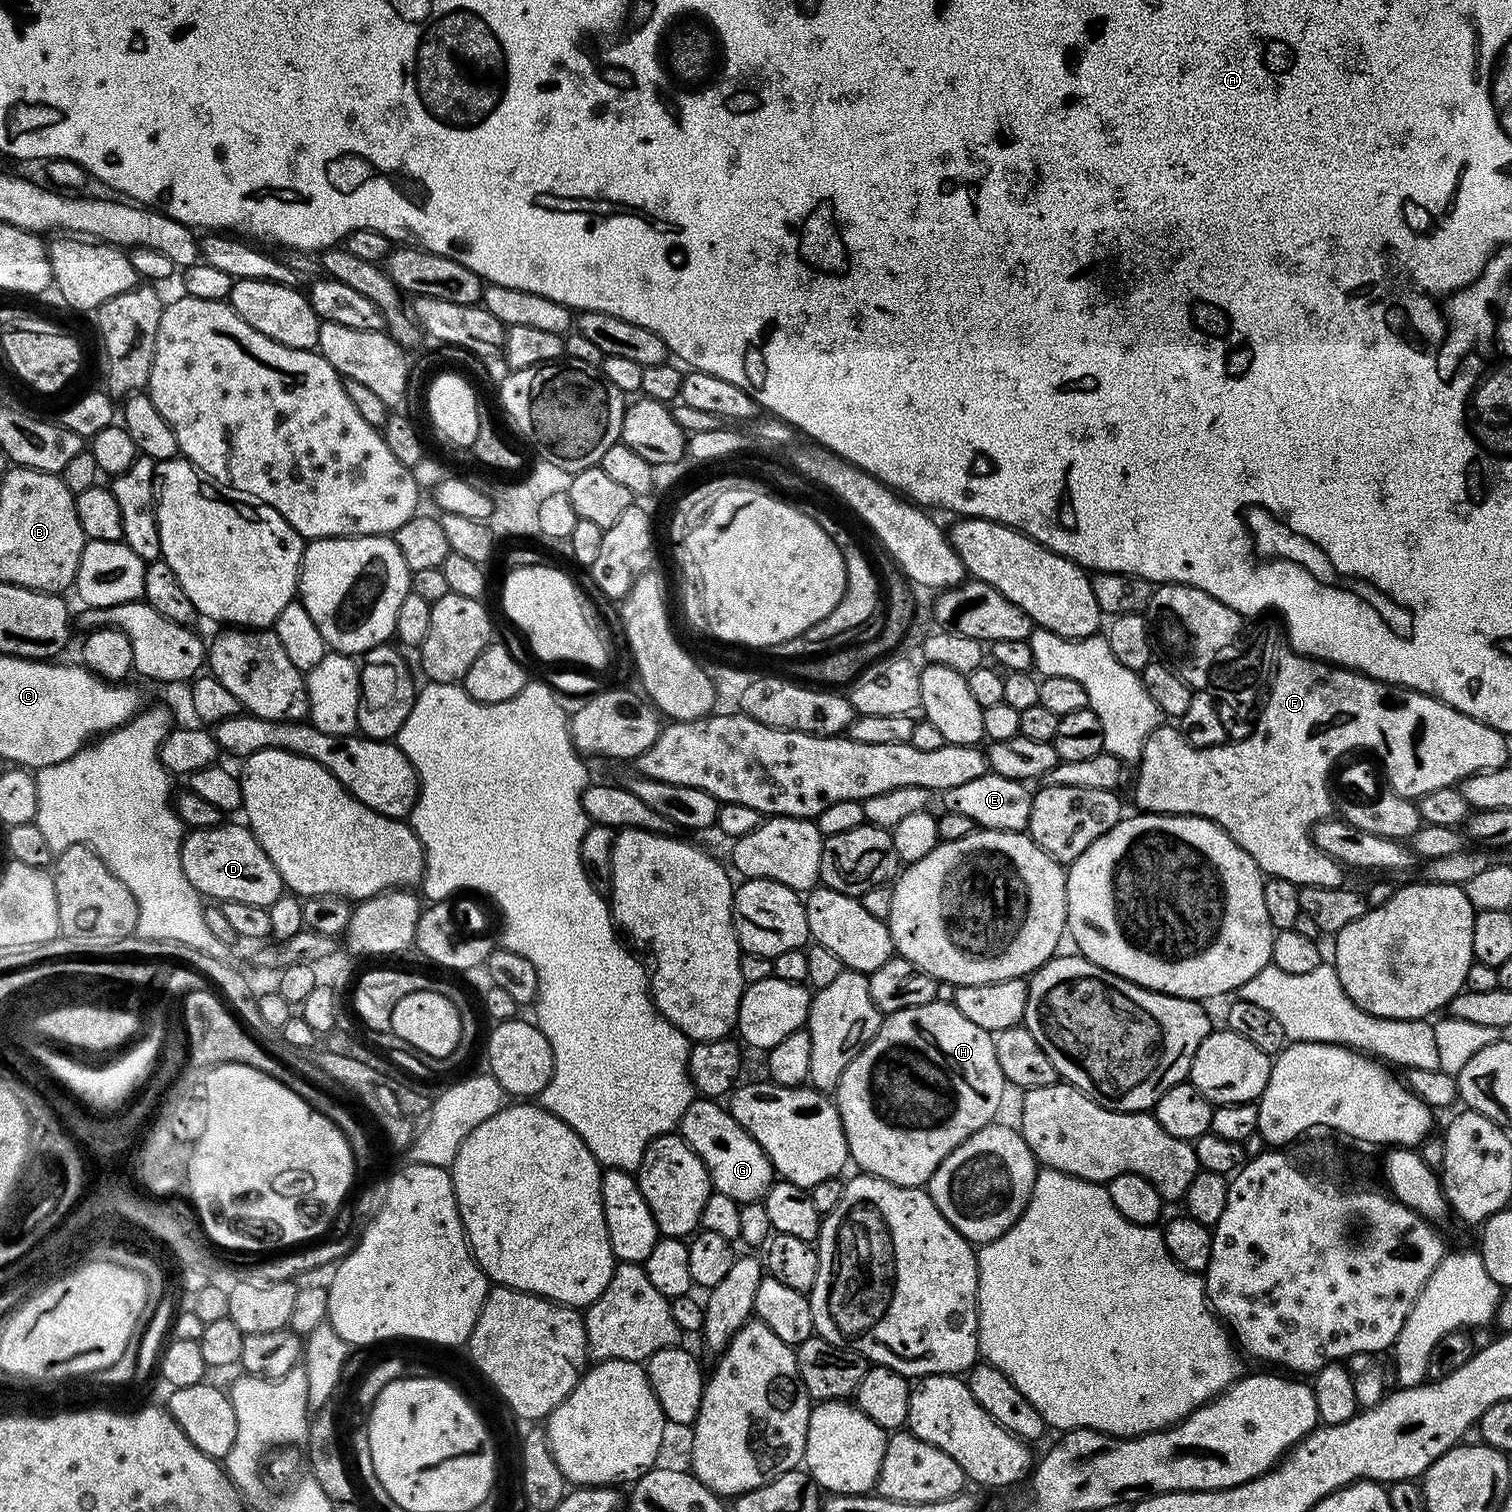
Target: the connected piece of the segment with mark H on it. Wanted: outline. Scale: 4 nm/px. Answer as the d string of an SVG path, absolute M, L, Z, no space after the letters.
M933 1002L926 1006L914 1006L910 1010L890 1012L881 1019L876 1037L857 1054L854 1062L850 1062L850 1066L846 1066L834 1093L834 1103L840 1112L840 1121L846 1134L851 1163L857 1164L860 1167L857 1169L861 1173L877 1176L903 1188L924 1188L932 1179L936 1167L952 1151L958 1146L962 1146L962 1142L966 1142L966 1138L970 1138L970 1134L982 1130L987 1124L991 1124L997 1119L996 1111L999 1110L1000 1103L1004 1100L1004 1088L1006 1089L1006 1081L1002 1074L1002 1066L998 1066L998 1054L994 1050L993 1033L982 1030L982 1026L977 1026L975 1022L970 1022L970 1018L966 1018L966 1014L962 1014L956 1008L955 1003Z

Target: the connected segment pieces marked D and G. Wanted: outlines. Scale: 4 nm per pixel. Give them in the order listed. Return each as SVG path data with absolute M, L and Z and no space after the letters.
M221 822L213 828L189 831L180 841L182 870L201 897L213 896L216 902L248 903L268 909L285 891L284 883L251 828L240 824Z
M712 1098L693 1099L686 1114L682 1114L678 1132L694 1150L694 1154L702 1158L715 1191L734 1198L740 1204L748 1204L751 1200L760 1200L772 1187L772 1164L766 1158L762 1146L758 1146L758 1142L750 1138L745 1128L738 1126L723 1103Z

